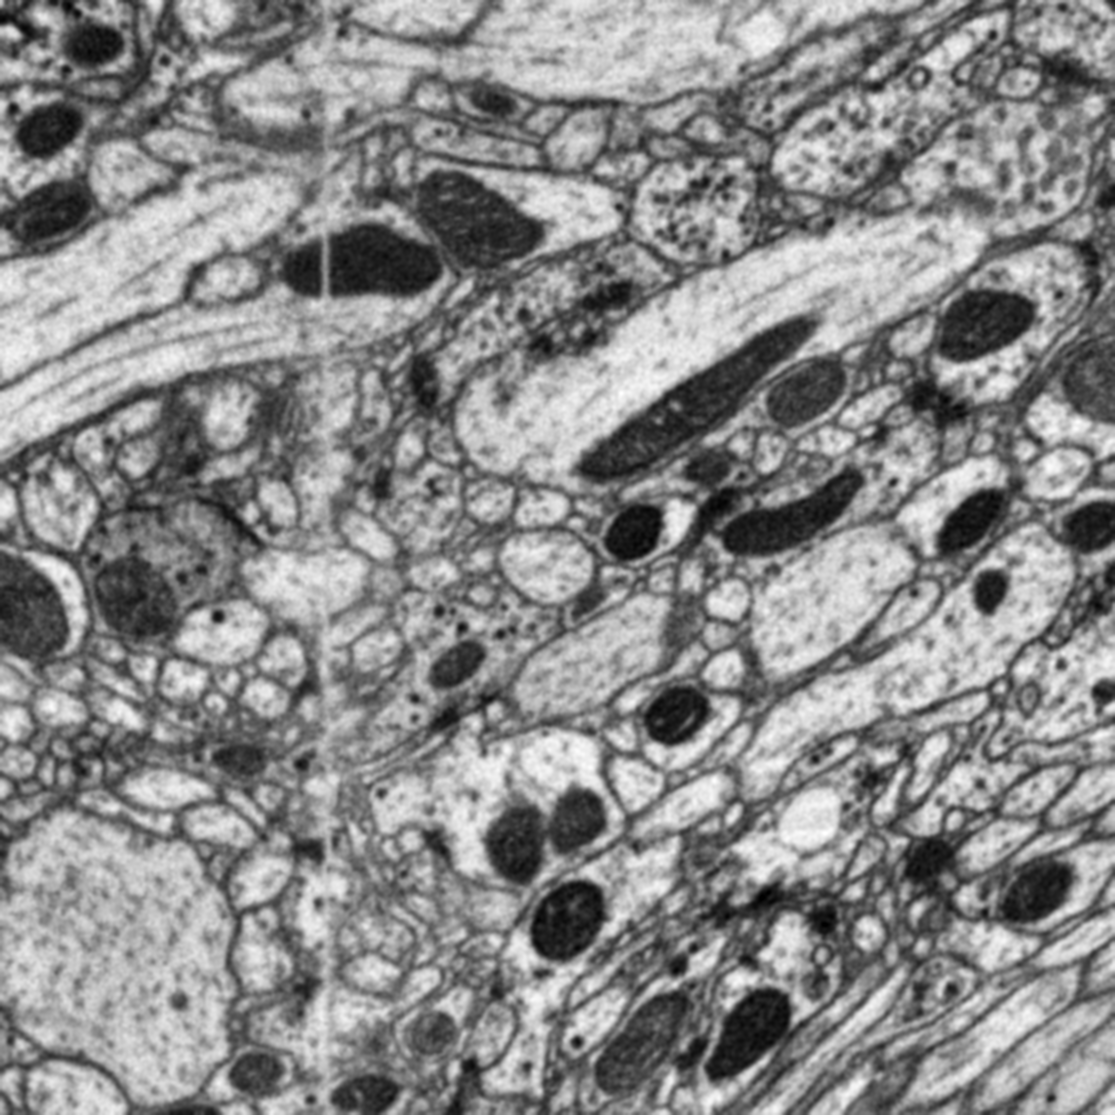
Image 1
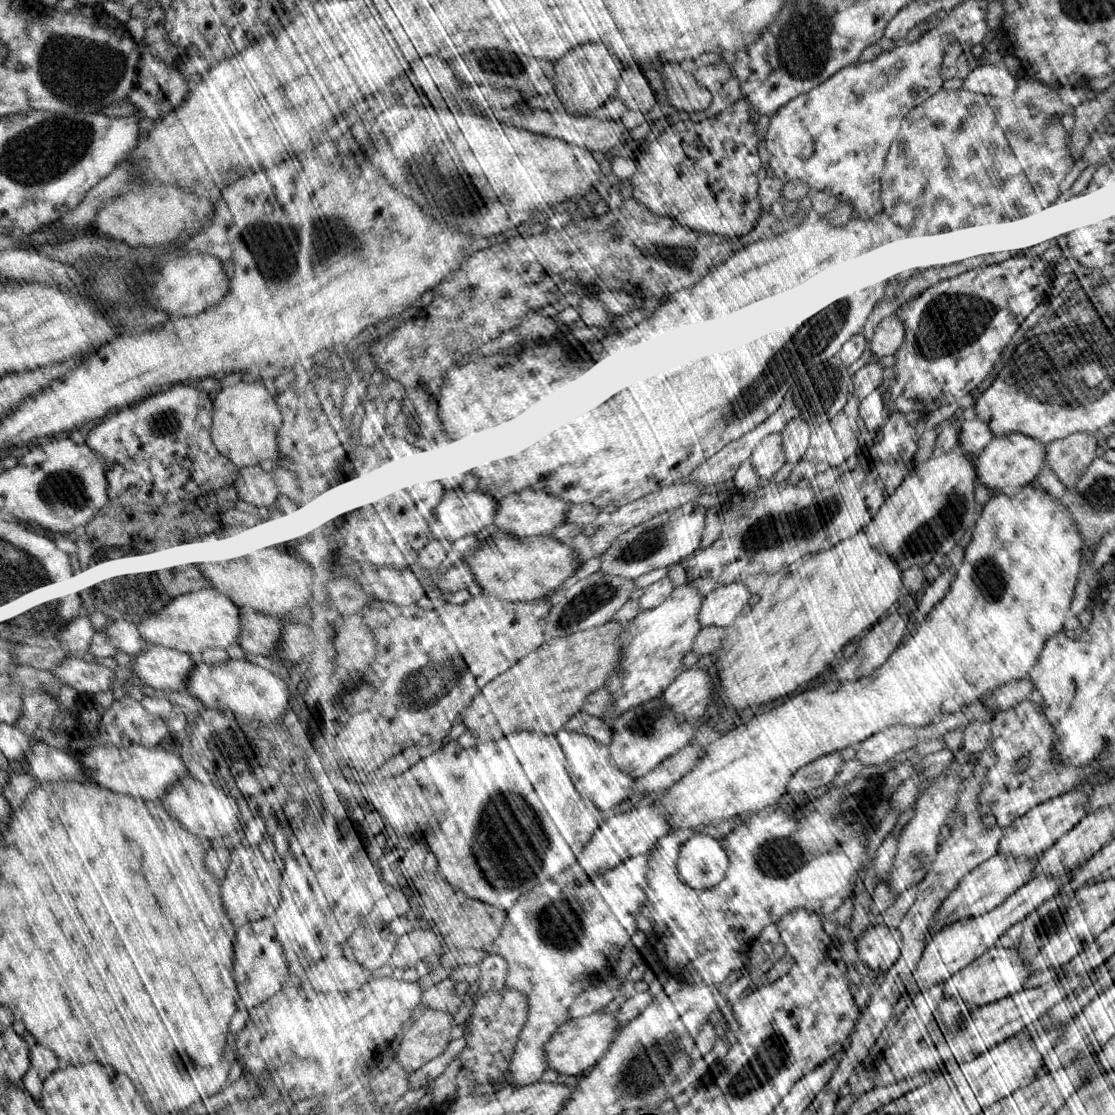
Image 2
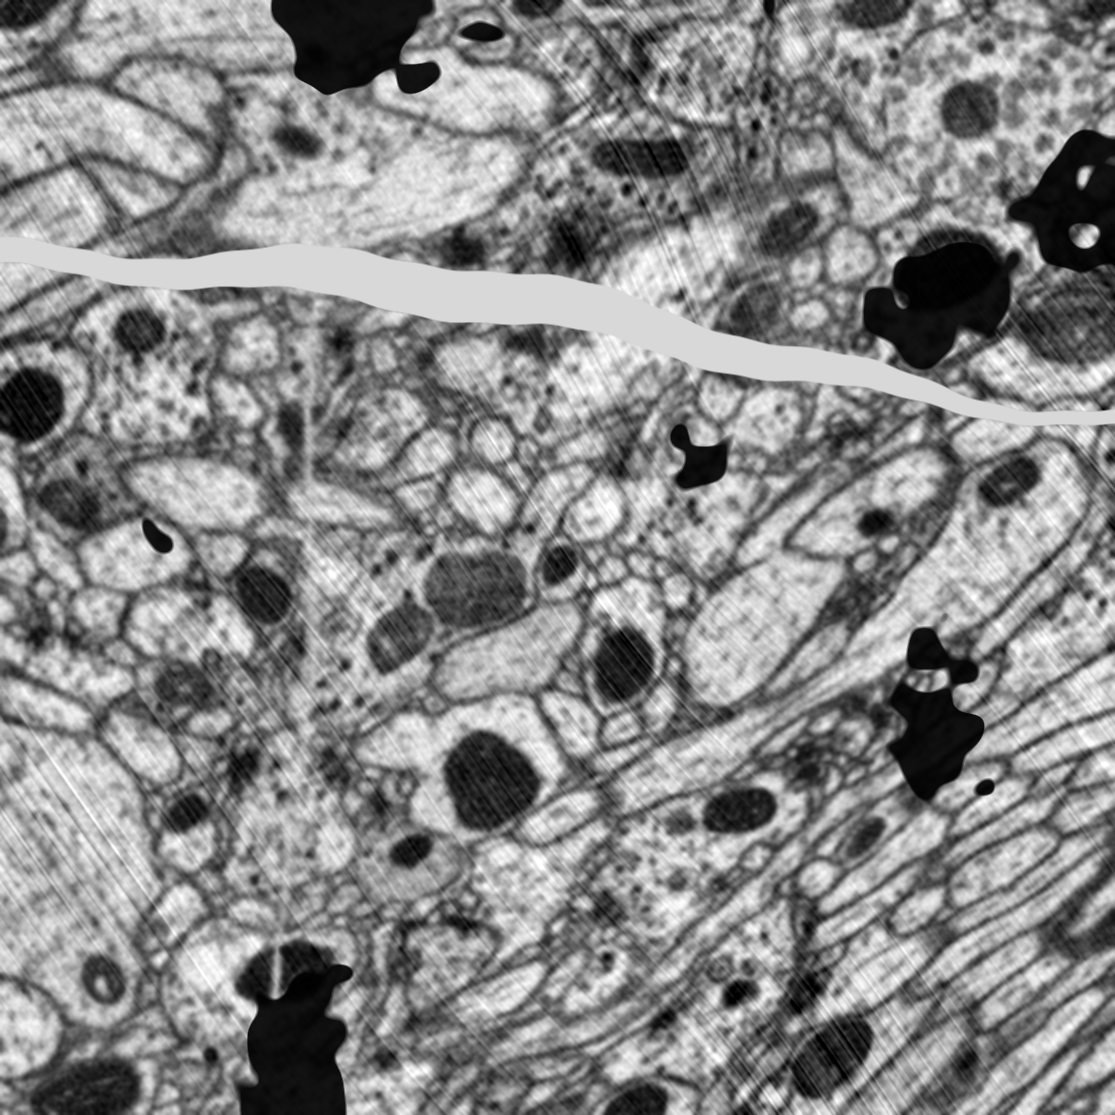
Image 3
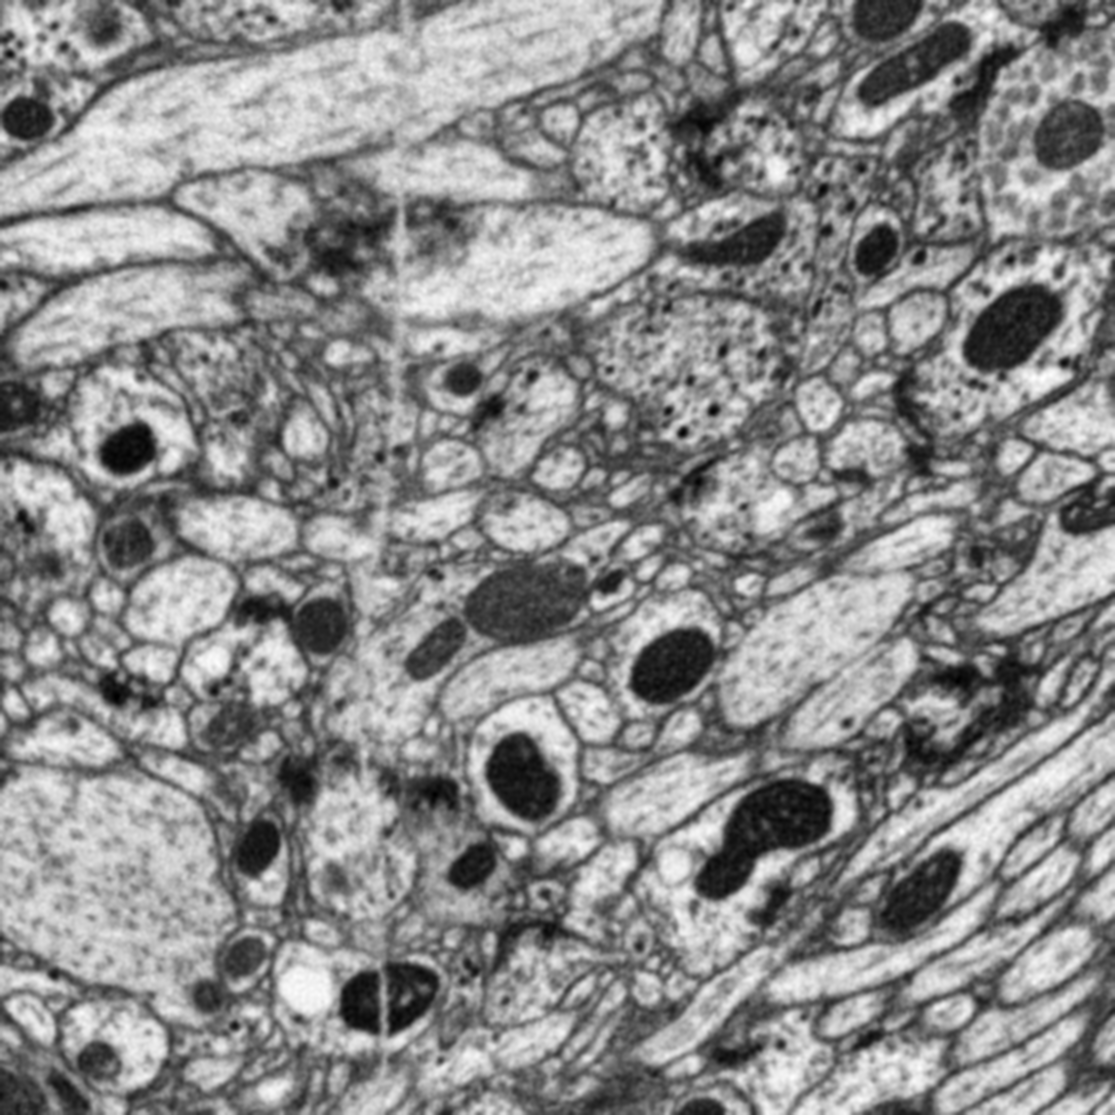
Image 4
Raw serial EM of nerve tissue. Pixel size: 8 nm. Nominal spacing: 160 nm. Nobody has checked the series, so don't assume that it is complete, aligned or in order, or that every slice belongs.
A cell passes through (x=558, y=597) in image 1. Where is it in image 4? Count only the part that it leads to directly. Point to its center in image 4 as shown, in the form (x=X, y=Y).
(x=519, y=522)

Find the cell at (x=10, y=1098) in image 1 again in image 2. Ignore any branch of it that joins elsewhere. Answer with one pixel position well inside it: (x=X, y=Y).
(x=42, y=1061)

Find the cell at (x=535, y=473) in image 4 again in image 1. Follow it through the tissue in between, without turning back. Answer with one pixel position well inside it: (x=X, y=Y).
(x=538, y=508)

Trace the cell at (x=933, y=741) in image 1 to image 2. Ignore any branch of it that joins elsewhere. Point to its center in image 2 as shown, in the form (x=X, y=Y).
(x=920, y=843)

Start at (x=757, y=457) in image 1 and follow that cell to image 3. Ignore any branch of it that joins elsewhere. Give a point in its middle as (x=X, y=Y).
(x=719, y=397)

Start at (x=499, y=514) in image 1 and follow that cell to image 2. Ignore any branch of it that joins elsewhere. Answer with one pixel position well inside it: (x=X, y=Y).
(x=464, y=513)

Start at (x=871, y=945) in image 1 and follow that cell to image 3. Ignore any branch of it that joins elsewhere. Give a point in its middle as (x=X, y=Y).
(x=816, y=878)

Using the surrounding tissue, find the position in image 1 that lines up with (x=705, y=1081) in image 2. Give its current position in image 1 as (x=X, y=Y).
(x=683, y=1062)

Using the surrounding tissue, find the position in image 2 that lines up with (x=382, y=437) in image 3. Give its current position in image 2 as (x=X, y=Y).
(x=381, y=515)

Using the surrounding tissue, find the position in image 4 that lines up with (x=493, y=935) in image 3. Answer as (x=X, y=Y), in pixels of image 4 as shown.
(x=573, y=950)

